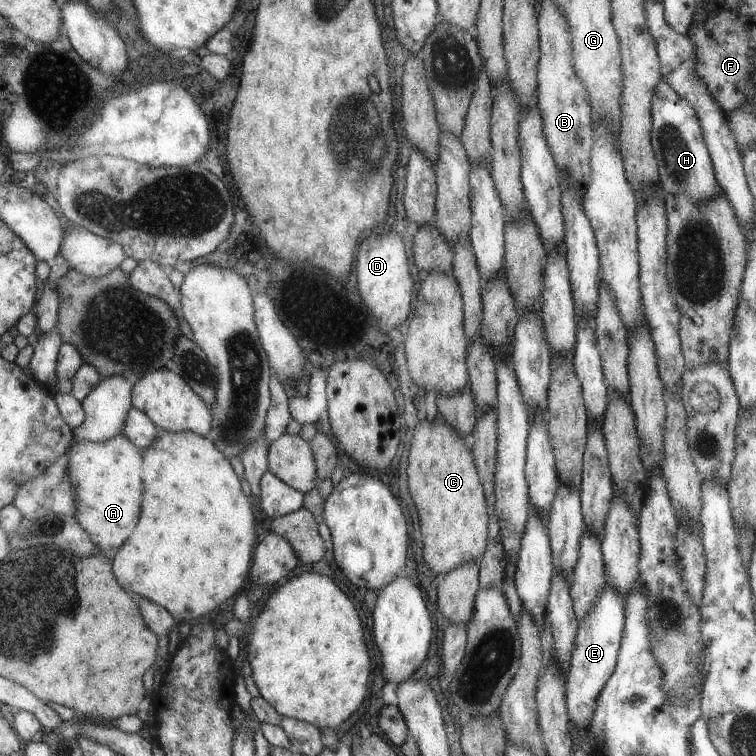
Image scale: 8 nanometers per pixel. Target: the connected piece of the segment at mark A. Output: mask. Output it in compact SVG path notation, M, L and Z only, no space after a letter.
M119 433L101 442L75 441L66 454L77 524L91 537L97 550L113 557L132 535L141 508L142 449Z

